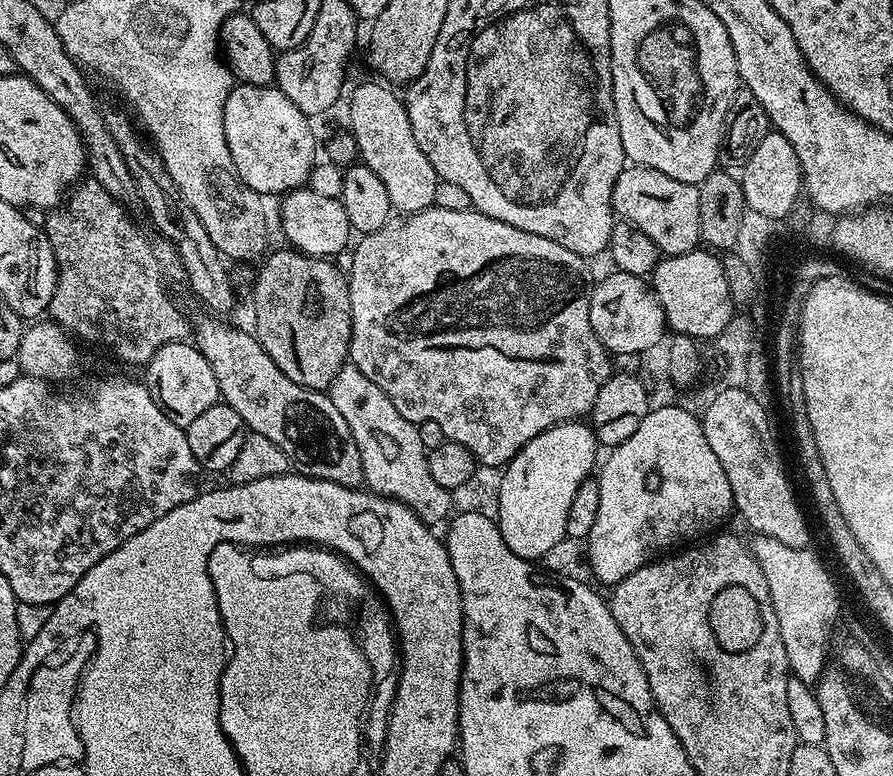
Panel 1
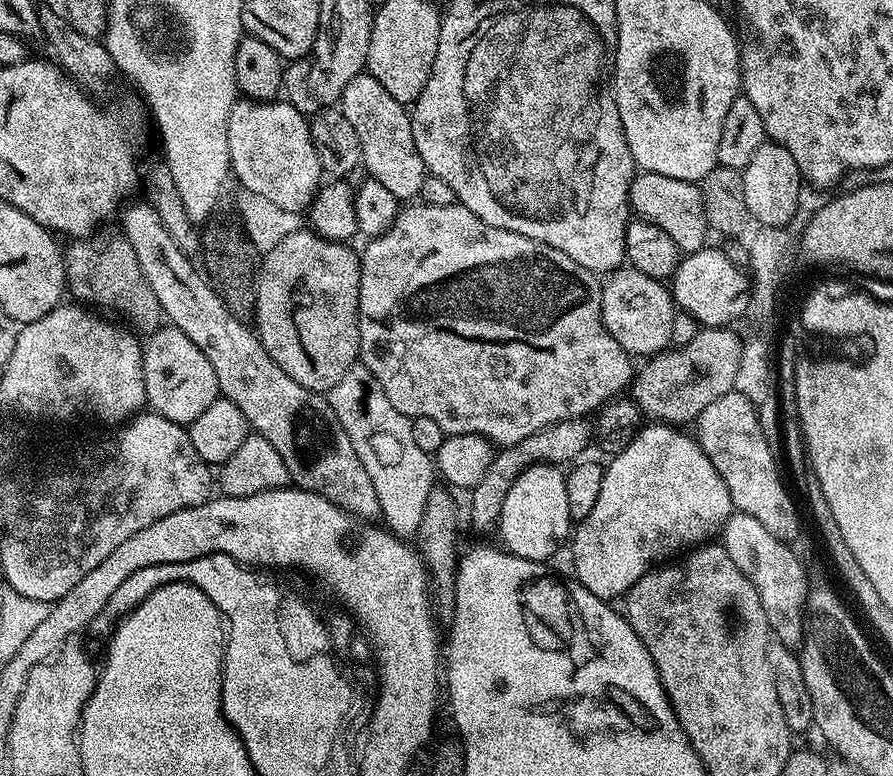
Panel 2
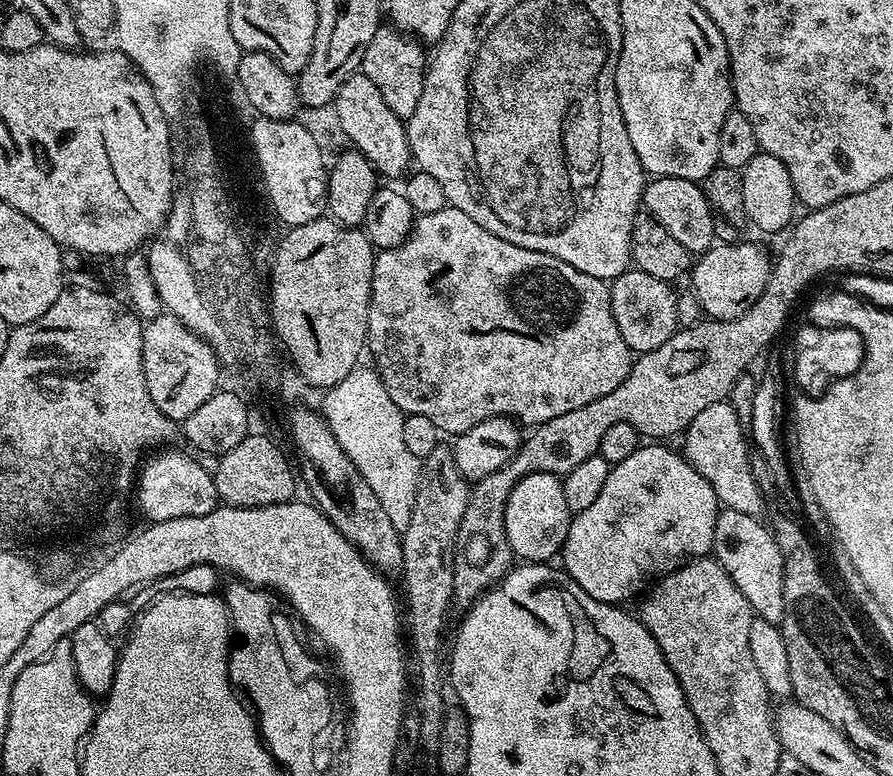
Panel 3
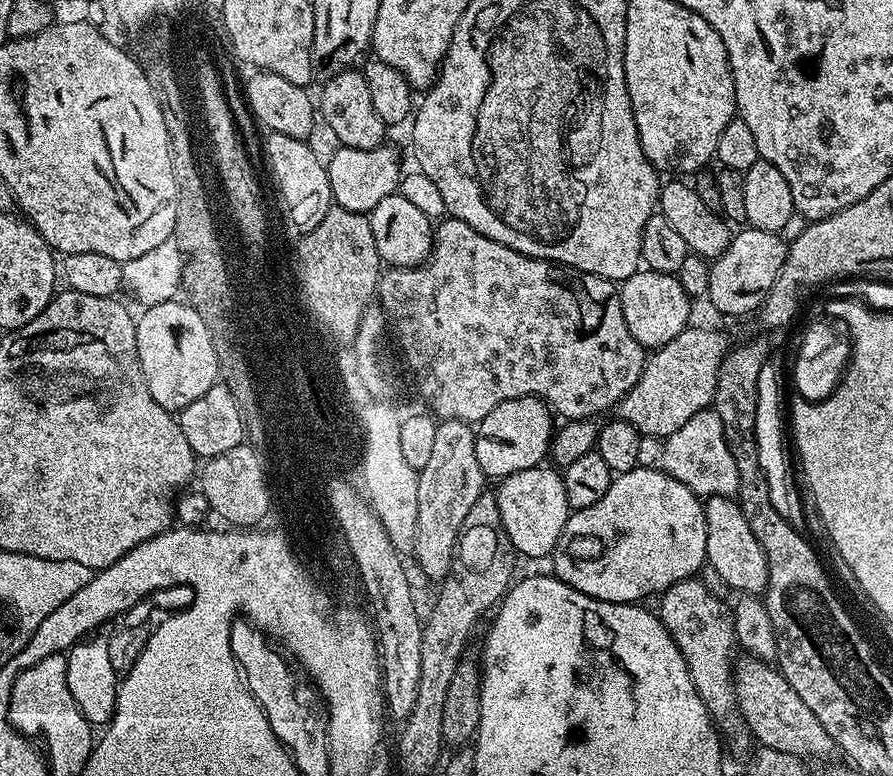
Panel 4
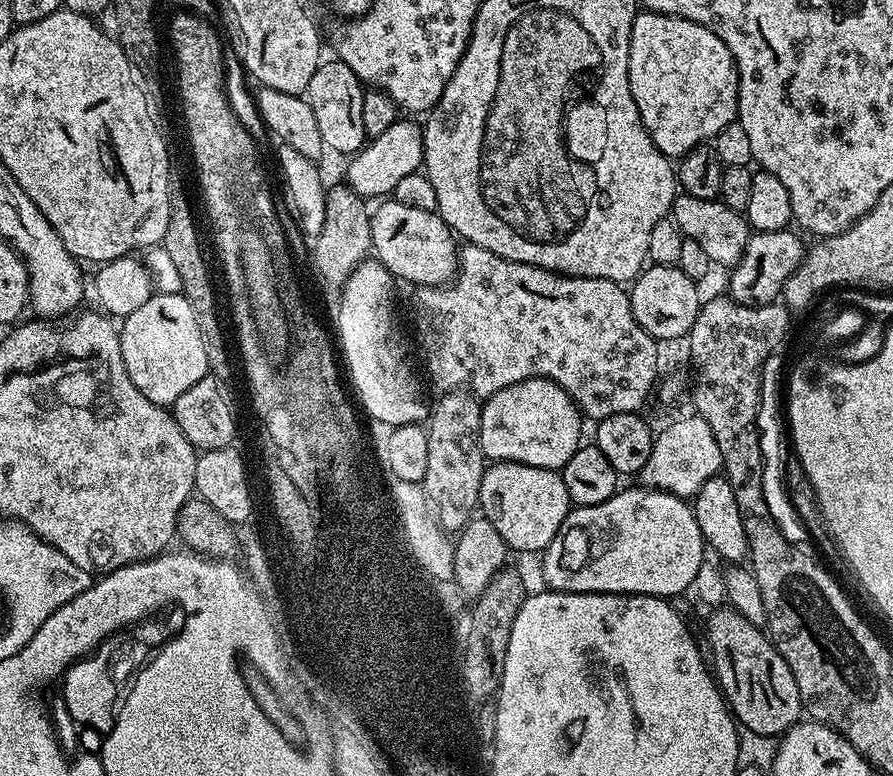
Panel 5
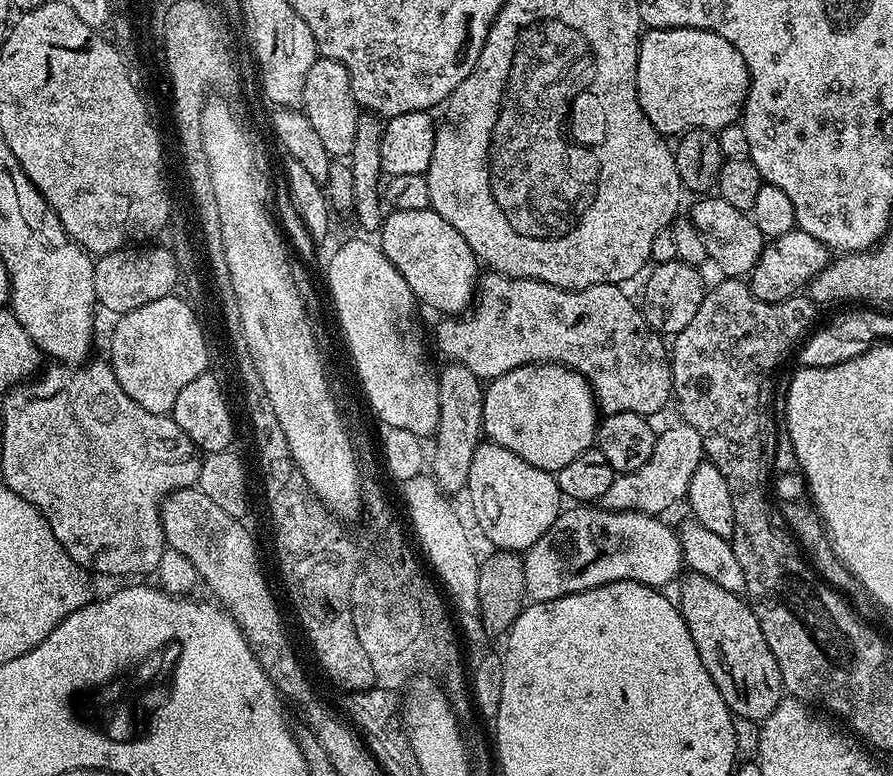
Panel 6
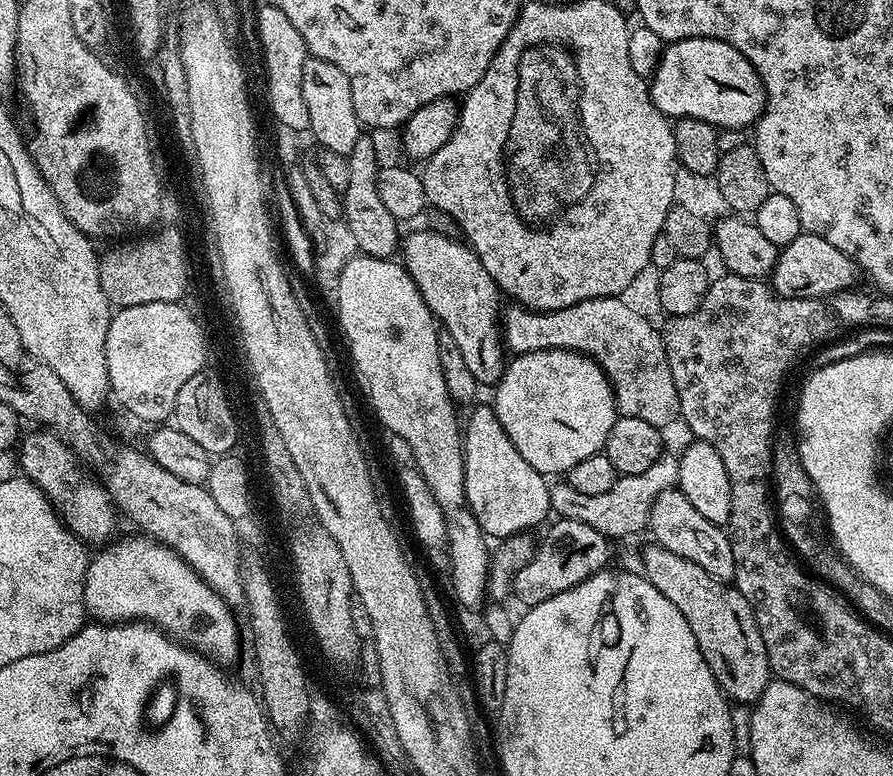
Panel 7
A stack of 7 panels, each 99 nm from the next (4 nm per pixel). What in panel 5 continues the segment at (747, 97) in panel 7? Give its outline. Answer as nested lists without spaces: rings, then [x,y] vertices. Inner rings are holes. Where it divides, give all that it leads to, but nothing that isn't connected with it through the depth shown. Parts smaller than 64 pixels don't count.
[[[637,11],[630,30],[628,77],[638,114],[650,134],[652,144],[669,158],[684,157],[702,142],[715,138],[722,126],[737,119],[740,75],[736,72],[736,59],[730,54],[726,42],[718,38],[718,34],[698,22],[661,12]]]

